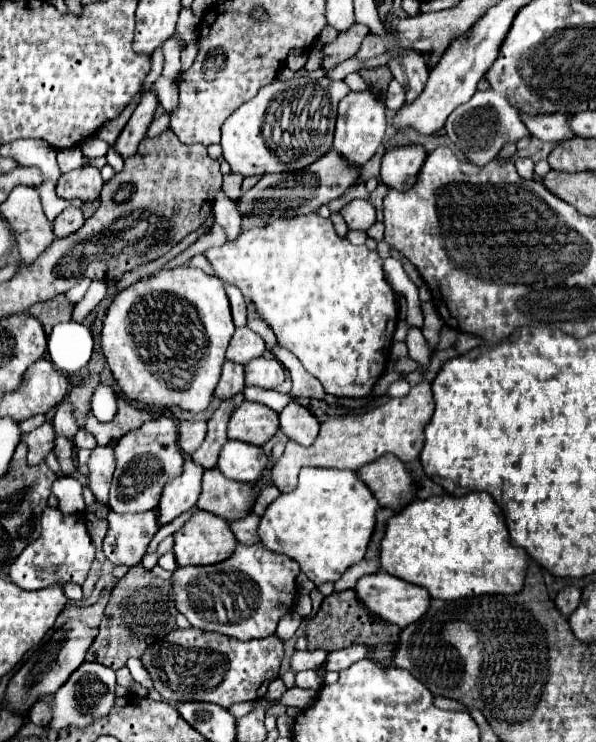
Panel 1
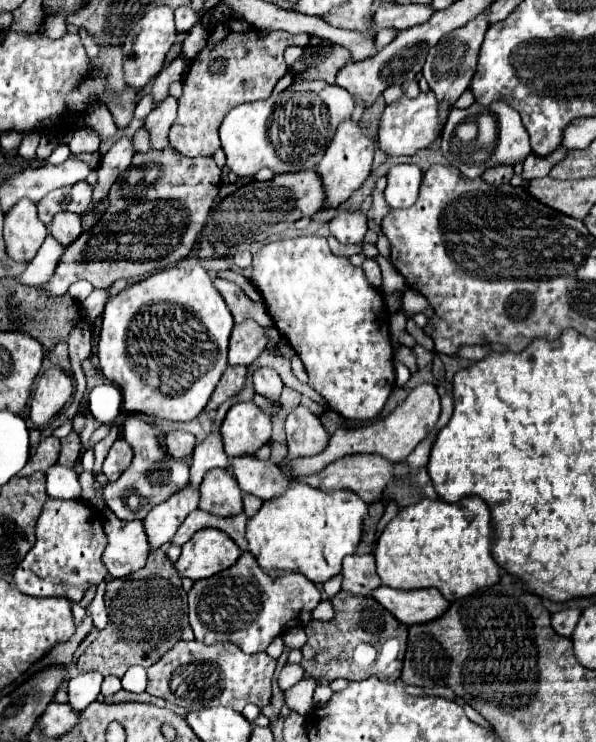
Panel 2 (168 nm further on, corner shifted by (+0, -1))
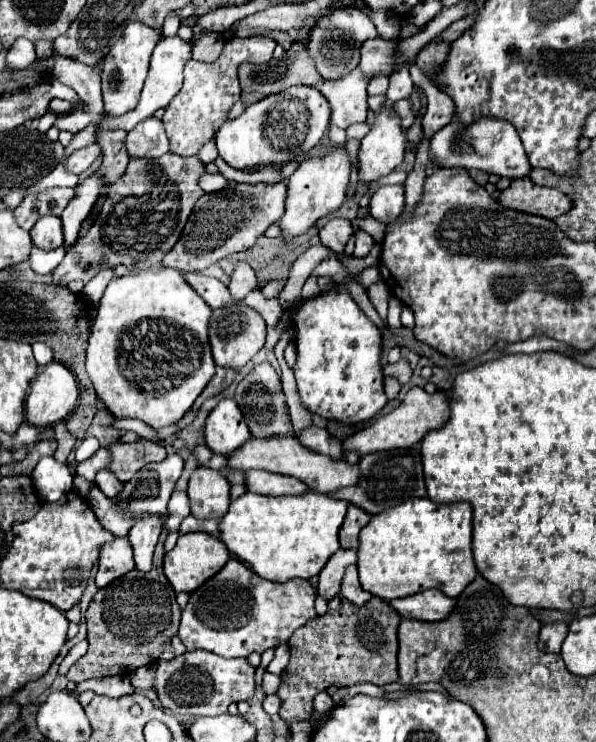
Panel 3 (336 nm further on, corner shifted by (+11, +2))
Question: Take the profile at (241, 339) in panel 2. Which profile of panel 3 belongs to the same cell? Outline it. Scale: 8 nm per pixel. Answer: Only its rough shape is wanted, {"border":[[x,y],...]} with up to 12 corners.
{"border":[[244,301],[212,309],[214,363],[242,369],[266,341]]}

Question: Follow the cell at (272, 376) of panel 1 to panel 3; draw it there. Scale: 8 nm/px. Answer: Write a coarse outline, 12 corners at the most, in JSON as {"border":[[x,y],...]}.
{"border":[[256,365],[234,391],[252,437],[290,433],[280,375]]}

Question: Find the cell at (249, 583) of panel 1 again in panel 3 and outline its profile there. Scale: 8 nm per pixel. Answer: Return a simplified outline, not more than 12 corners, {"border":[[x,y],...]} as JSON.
{"border":[[238,559],[190,593],[188,651],[248,657],[316,617],[306,579]]}

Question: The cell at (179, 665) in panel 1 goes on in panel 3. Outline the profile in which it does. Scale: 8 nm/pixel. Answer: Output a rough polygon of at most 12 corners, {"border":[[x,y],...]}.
{"border":[[210,651],[158,663],[176,715],[220,715],[254,693],[254,667]]}

